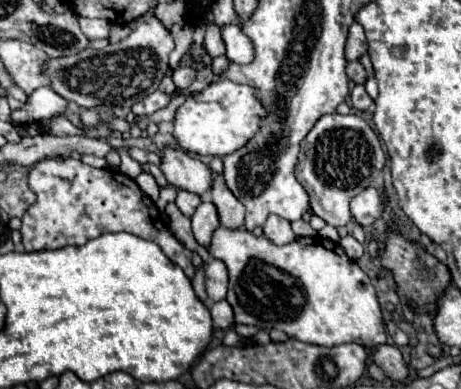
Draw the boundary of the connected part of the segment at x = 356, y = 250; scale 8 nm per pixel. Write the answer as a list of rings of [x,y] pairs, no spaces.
[[[344,236],[344,238],[340,240],[340,246],[344,248],[344,252],[346,252],[352,260],[360,260],[362,254],[364,254],[364,246],[362,246],[358,240],[354,240],[352,236]]]

